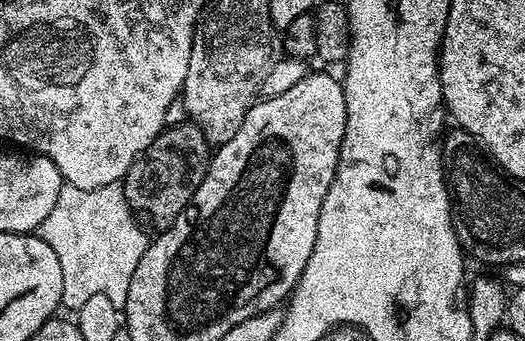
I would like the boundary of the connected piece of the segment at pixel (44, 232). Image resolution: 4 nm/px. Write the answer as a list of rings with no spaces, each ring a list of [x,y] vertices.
[[[63,183],[56,206],[52,206],[48,218],[44,218],[40,235],[48,246],[52,246],[60,261],[60,274],[64,274],[62,304],[76,310],[92,298],[92,294],[104,294],[118,309],[126,307],[128,286],[144,250],[148,236],[137,224],[121,183],[100,186],[96,190],[80,190]]]

